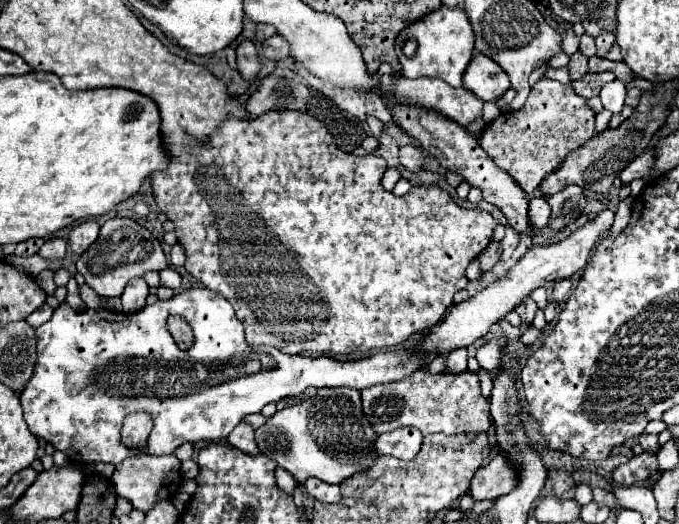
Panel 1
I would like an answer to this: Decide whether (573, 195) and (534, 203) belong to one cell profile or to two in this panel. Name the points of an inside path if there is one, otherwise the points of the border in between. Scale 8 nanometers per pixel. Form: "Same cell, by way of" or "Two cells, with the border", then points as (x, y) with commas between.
Two cells, with the border (546, 227), (551, 215), (551, 207), (547, 202), (547, 197)

